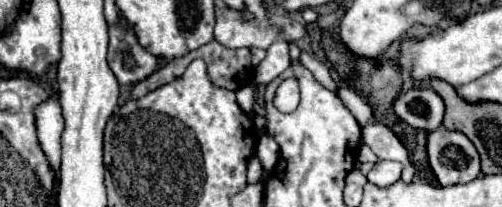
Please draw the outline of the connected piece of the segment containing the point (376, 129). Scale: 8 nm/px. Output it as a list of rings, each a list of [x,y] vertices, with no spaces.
[[[370,123],[370,125],[362,127],[362,137],[364,137],[364,143],[378,155],[378,159],[390,159],[390,161],[402,163],[404,165],[402,179],[412,181],[414,167],[408,159],[408,151],[404,149],[400,139],[386,125]]]

